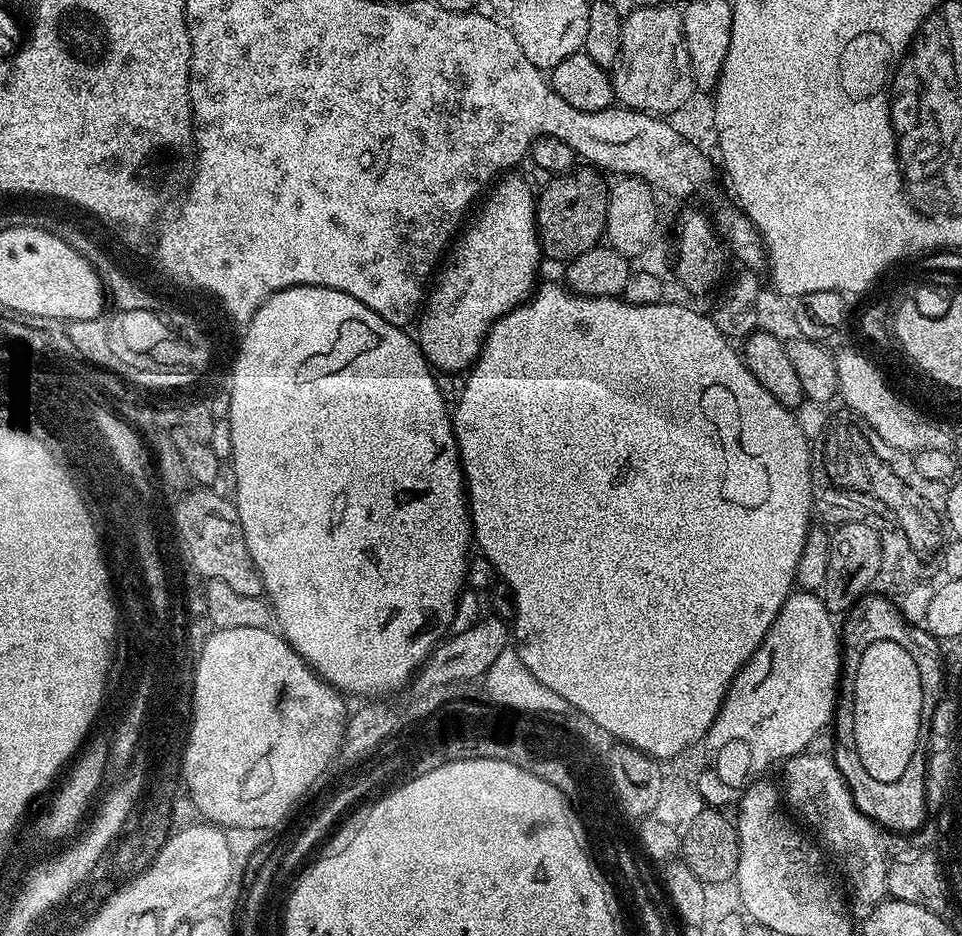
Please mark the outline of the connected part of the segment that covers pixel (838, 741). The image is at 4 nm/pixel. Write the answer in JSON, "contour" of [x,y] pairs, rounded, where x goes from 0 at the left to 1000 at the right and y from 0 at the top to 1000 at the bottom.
{"contour":[[[899,636],[887,647],[875,662],[875,707],[881,712],[881,722],[873,720],[871,741],[877,745],[877,752],[869,749],[867,765],[873,768],[873,783],[868,785],[868,795],[865,799],[865,813],[871,818],[871,827],[879,831],[879,840],[888,853],[888,861],[900,870],[915,885],[928,891],[947,891],[955,888],[967,872],[964,855],[964,821],[965,813],[956,816],[956,825],[942,825],[938,831],[929,835],[915,835],[906,838],[904,827],[896,816],[890,812],[881,812],[886,808],[886,799],[877,799],[877,786],[881,786],[881,735],[888,735],[888,724],[892,716],[892,707],[896,703],[896,694],[911,686],[911,679],[944,679],[940,675],[942,667],[936,667],[939,660],[935,644],[922,636]]]}

